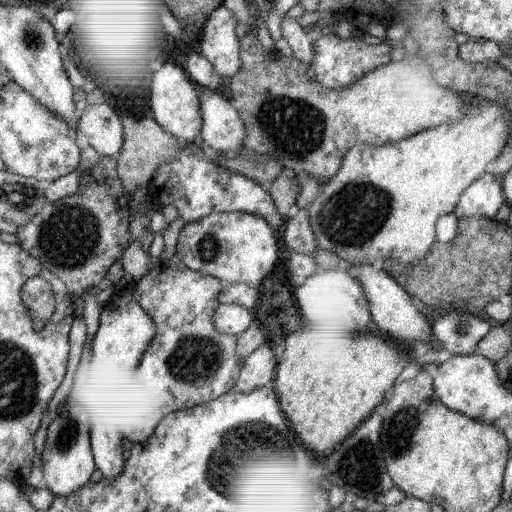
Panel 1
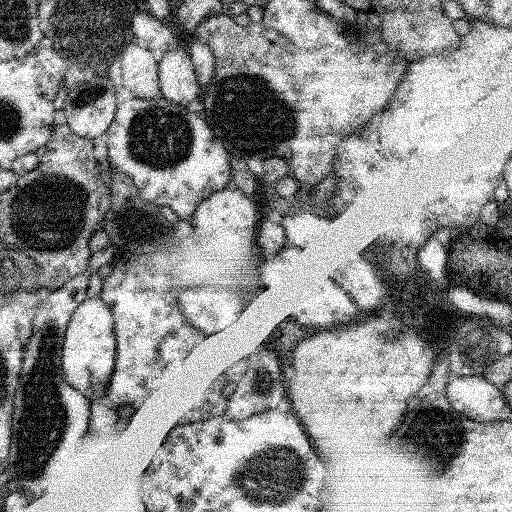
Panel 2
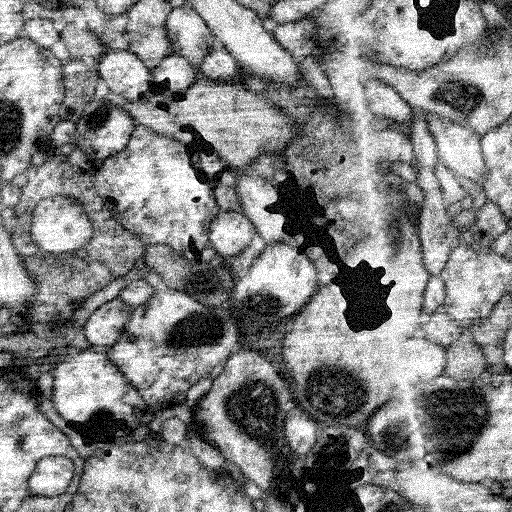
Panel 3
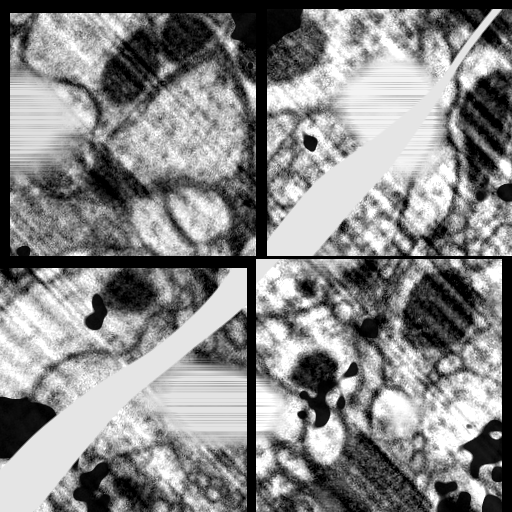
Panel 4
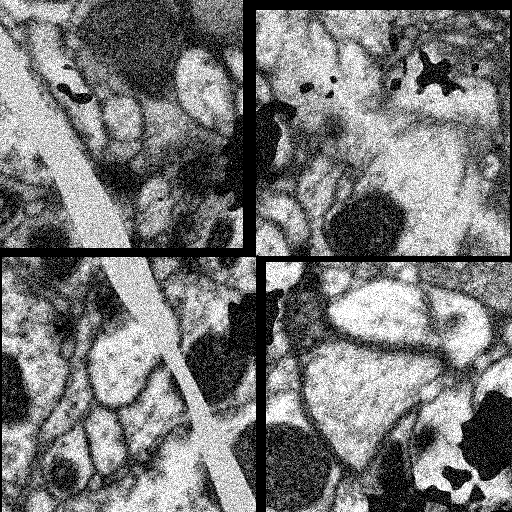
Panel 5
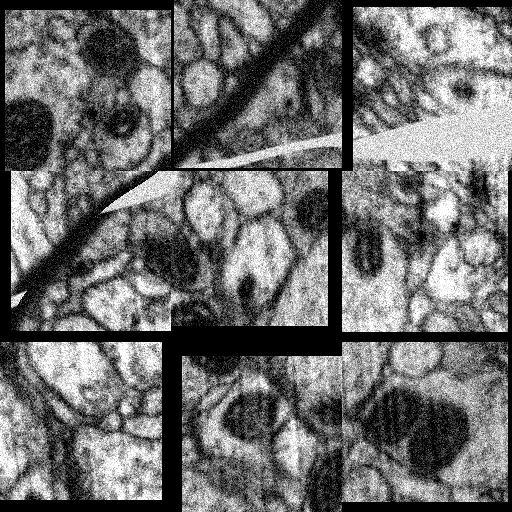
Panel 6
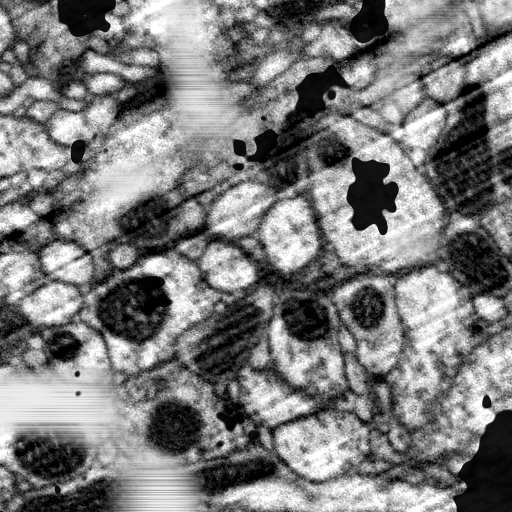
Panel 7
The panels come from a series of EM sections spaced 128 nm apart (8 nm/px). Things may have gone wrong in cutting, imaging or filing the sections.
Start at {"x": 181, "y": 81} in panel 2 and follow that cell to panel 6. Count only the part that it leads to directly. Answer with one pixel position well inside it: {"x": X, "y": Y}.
{"x": 204, "y": 80}

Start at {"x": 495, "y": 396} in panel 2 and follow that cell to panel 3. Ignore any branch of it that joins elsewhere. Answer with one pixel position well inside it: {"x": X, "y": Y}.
{"x": 417, "y": 361}

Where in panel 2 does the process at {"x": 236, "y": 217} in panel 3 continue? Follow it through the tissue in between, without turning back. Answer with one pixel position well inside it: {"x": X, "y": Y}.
{"x": 224, "y": 229}

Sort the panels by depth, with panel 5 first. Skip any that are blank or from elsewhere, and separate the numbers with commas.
5, 1, 4, 2, 7, 6, 3

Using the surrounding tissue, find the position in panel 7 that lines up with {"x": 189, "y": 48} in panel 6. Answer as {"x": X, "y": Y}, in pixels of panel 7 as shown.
{"x": 23, "y": 264}

